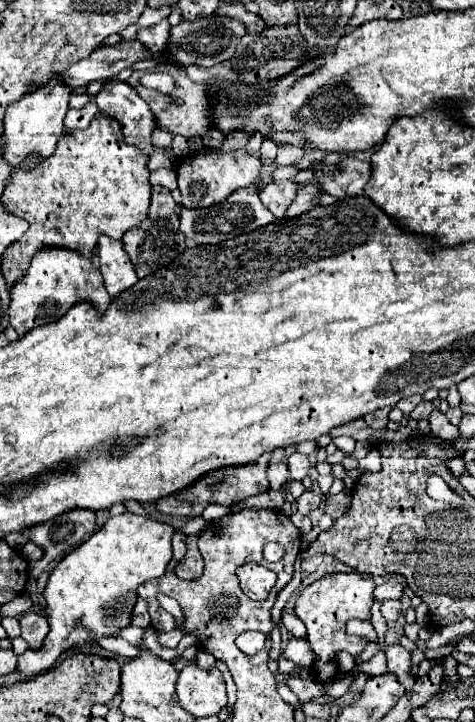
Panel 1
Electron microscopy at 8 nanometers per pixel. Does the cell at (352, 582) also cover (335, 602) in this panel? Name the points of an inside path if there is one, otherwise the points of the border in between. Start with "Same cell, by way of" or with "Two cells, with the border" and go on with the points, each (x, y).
Same cell, by way of (343, 596)

